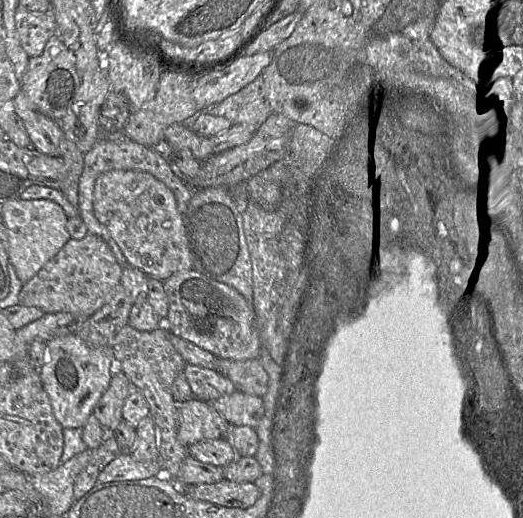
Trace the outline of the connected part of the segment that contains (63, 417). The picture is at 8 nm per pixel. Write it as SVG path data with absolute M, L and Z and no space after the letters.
M70 334L47 342L47 358L38 370L58 423L63 429L82 429L110 385L114 361L108 349L92 347Z

